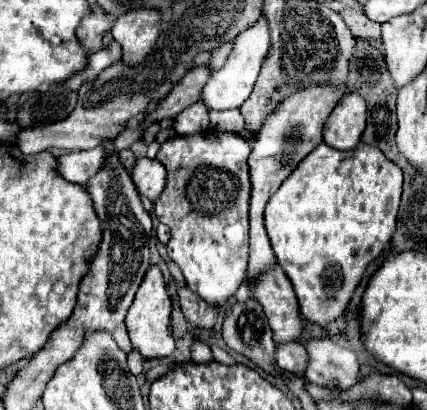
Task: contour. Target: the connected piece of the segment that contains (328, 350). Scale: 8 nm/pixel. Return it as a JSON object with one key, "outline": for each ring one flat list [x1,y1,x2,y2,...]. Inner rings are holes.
{"outline":[[311,338,305,348,309,354,309,362,303,372,305,380,319,386,335,380,341,388,351,388,351,382,357,382,359,362,351,350,329,338]]}

